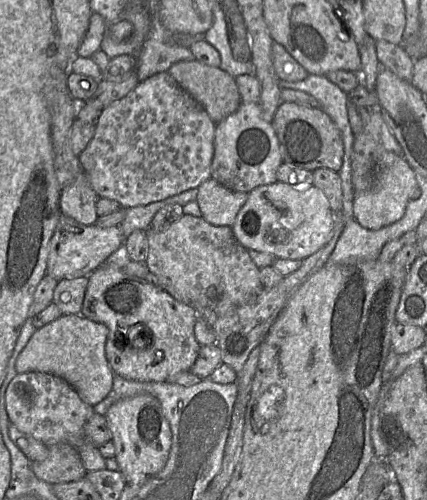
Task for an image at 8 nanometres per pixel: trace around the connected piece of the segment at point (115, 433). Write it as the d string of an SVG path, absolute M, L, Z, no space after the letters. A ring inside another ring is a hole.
M141 394L119 400L108 409L105 418L115 445L119 471L127 484L143 483L164 468L171 450L172 433L156 397Z

